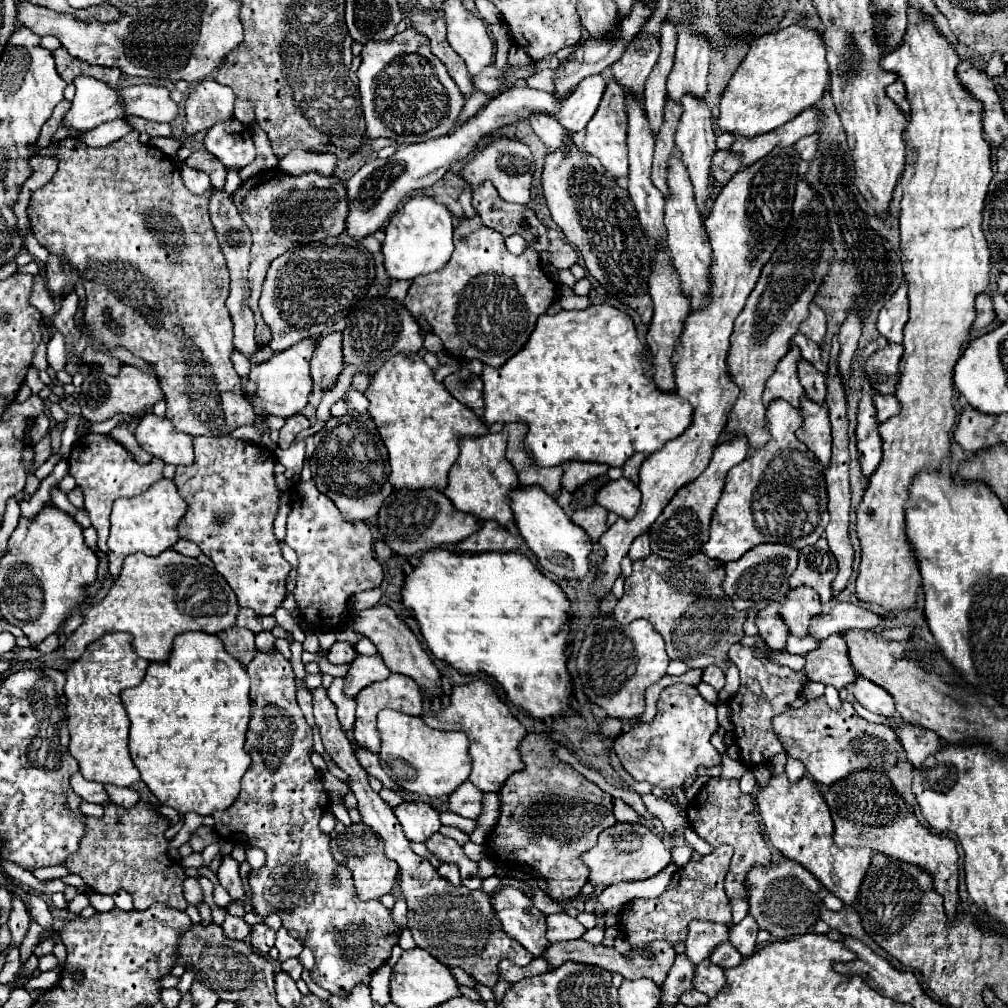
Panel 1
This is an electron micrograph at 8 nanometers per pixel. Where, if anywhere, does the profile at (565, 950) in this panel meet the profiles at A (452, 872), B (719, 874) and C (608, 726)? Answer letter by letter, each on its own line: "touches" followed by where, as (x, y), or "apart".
A: apart
B: touches (652, 941)
C: apart

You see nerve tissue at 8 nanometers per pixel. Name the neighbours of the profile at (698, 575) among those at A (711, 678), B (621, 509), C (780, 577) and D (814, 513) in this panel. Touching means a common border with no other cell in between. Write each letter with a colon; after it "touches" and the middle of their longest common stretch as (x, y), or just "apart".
A: touches (714, 665)
B: apart
C: touches (725, 592)
D: touches (712, 557)

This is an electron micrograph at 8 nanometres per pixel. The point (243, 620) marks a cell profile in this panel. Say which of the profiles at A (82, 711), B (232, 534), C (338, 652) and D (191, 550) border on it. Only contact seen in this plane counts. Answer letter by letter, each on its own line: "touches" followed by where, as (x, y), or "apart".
A: apart
B: touches (255, 612)
C: apart
D: apart

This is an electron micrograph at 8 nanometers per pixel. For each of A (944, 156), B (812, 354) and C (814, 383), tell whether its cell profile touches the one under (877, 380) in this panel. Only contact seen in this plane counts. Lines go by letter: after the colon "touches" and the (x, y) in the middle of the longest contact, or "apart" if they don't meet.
A: touches (898, 369)
B: apart
C: apart

